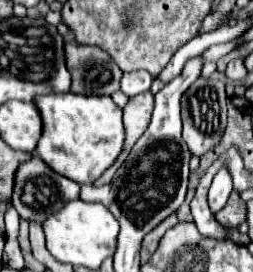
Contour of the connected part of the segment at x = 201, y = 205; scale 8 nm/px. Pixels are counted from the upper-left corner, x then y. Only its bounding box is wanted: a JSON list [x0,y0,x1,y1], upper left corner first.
[190,162,224,238]

